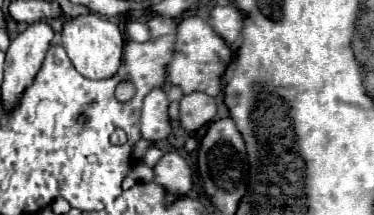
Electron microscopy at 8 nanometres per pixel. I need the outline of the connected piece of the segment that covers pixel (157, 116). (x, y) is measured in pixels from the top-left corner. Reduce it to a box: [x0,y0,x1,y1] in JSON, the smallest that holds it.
[140,88,170,142]

